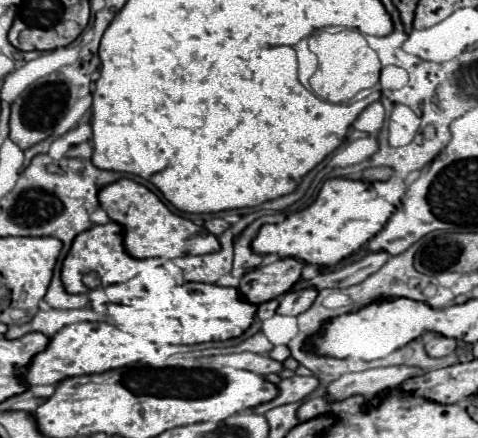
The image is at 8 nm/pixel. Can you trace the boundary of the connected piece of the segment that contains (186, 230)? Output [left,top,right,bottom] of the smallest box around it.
[99,177,221,259]

